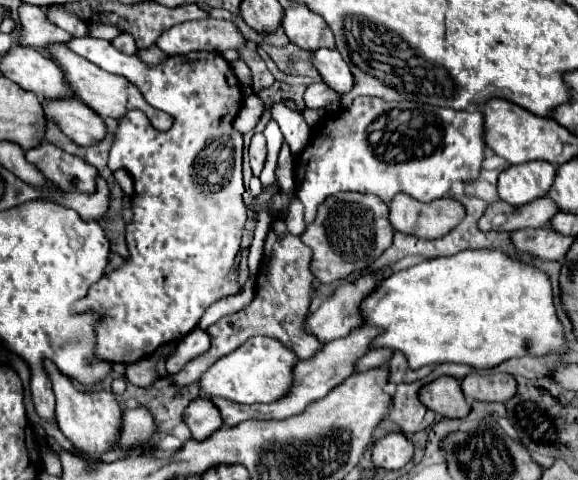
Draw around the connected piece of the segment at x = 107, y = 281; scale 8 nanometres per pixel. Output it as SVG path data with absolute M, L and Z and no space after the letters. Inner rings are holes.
M73 38L71 42L67 42L67 46L87 58L89 62L97 64L99 68L111 72L111 74L119 74L123 78L127 78L133 86L137 86L143 94L143 98L147 102L151 102L151 106L167 112L173 116L173 126L167 130L167 132L157 132L151 122L147 120L147 116L141 112L141 110L129 110L127 114L123 114L119 120L117 120L117 128L113 132L113 144L111 144L111 150L109 150L109 170L115 172L115 170L127 170L135 182L135 194L131 196L131 210L133 210L133 220L127 224L127 232L125 232L125 244L127 244L127 250L129 250L129 258L125 260L125 264L105 276L101 276L87 292L87 298L75 302L73 306L73 314L85 314L85 312L95 312L99 314L99 322L95 324L95 334L97 334L97 342L95 342L95 358L99 360L105 360L105 362L123 362L123 364L133 364L133 362L139 362L147 356L151 356L161 344L167 344L167 342L179 342L183 336L187 336L201 320L203 312L217 300L221 298L227 298L231 294L239 294L241 292L241 286L237 282L239 278L239 272L235 270L235 258L239 254L239 246L241 246L241 234L243 234L243 228L245 228L245 220L247 220L247 206L243 204L243 174L241 174L241 158L243 158L243 136L241 132L237 132L233 128L233 122L243 106L243 90L241 90L241 84L237 80L237 76L233 74L231 70L231 64L217 52L207 52L207 50L199 50L199 52L189 52L189 54L183 54L183 56L167 56L163 62L155 64L155 66L149 66L145 64L137 54L133 56L127 56L123 54L121 50L117 50L111 42L107 40L97 40L97 38ZM207 162L213 162L215 164L215 180L227 180L225 186L221 186L219 190L215 188L215 184L207 182L209 180L209 174L213 172L213 168L205 166Z

